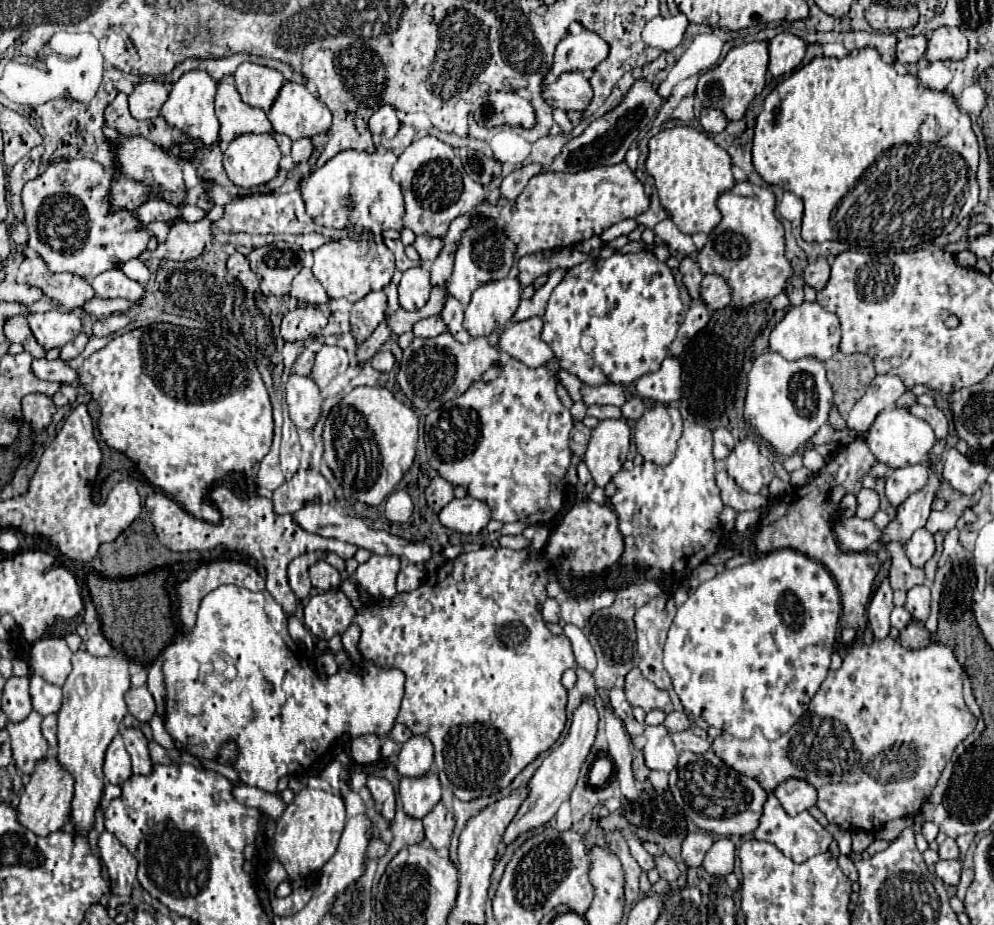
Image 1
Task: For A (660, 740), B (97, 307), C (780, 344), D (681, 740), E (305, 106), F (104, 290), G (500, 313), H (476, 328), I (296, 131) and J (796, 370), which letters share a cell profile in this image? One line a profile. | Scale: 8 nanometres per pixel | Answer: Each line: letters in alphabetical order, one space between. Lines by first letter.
A
B
C
D
E I
F
G H
J

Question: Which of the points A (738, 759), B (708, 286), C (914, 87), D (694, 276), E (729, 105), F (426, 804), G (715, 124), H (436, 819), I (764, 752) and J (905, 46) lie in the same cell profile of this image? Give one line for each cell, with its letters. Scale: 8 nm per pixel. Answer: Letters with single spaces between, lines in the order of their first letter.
A I
B
C
D
E
F
G
H
J

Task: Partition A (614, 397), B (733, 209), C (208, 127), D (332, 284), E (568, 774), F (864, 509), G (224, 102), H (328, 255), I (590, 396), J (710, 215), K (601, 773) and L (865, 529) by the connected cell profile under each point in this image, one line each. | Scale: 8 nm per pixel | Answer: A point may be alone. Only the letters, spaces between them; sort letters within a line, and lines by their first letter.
A I
B
C
D H
E
F
G
J
K
L

